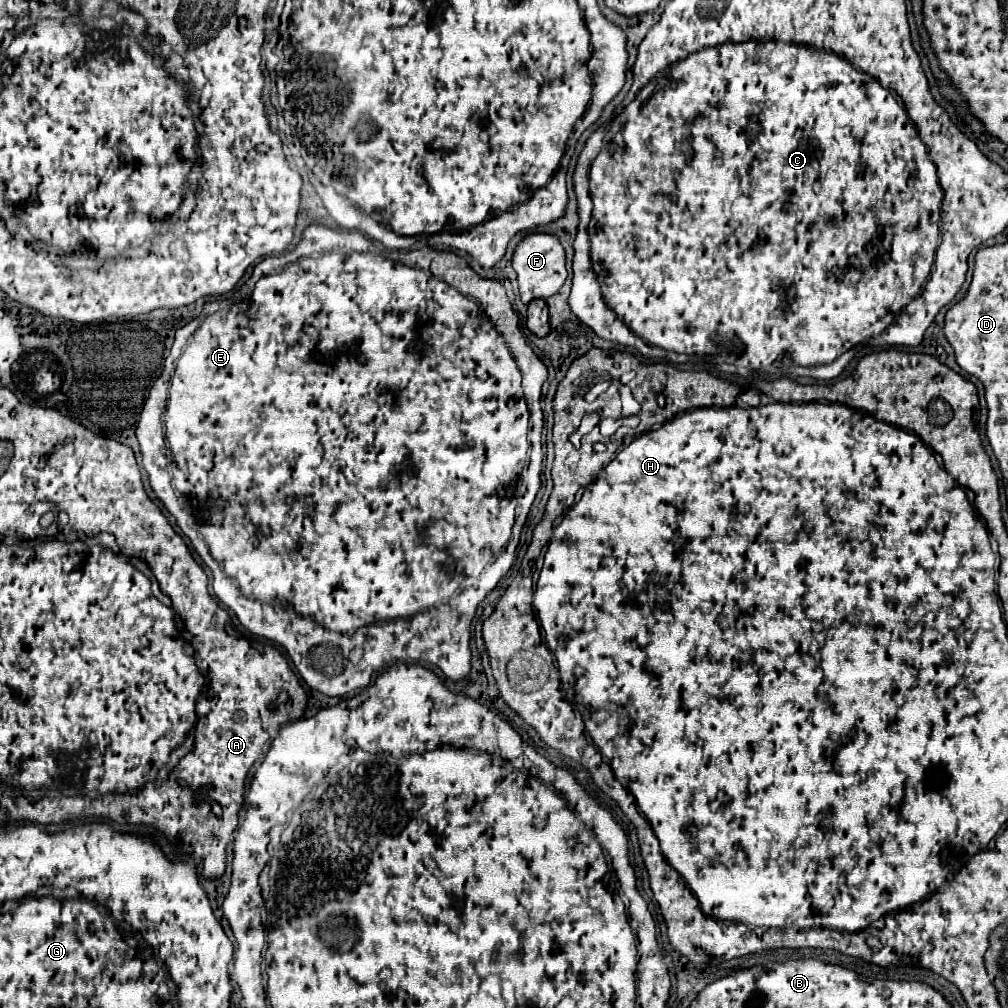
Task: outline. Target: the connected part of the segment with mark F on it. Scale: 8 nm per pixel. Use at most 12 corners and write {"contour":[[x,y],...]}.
{"contour":[[529,232],[513,252],[523,304],[567,278],[555,234]]}

